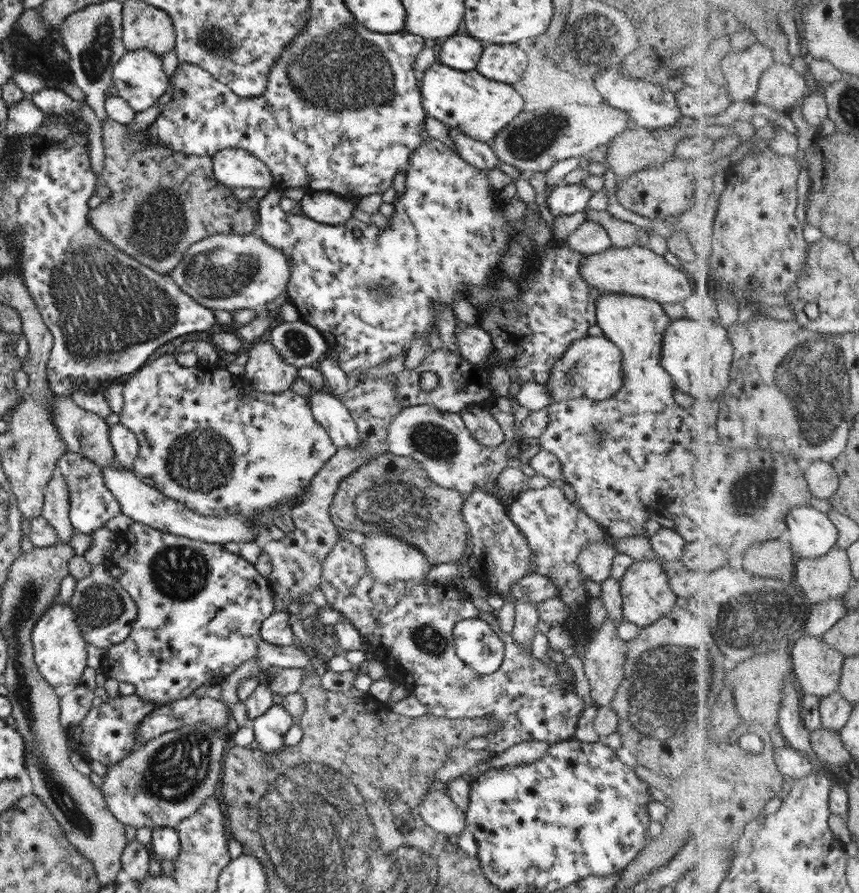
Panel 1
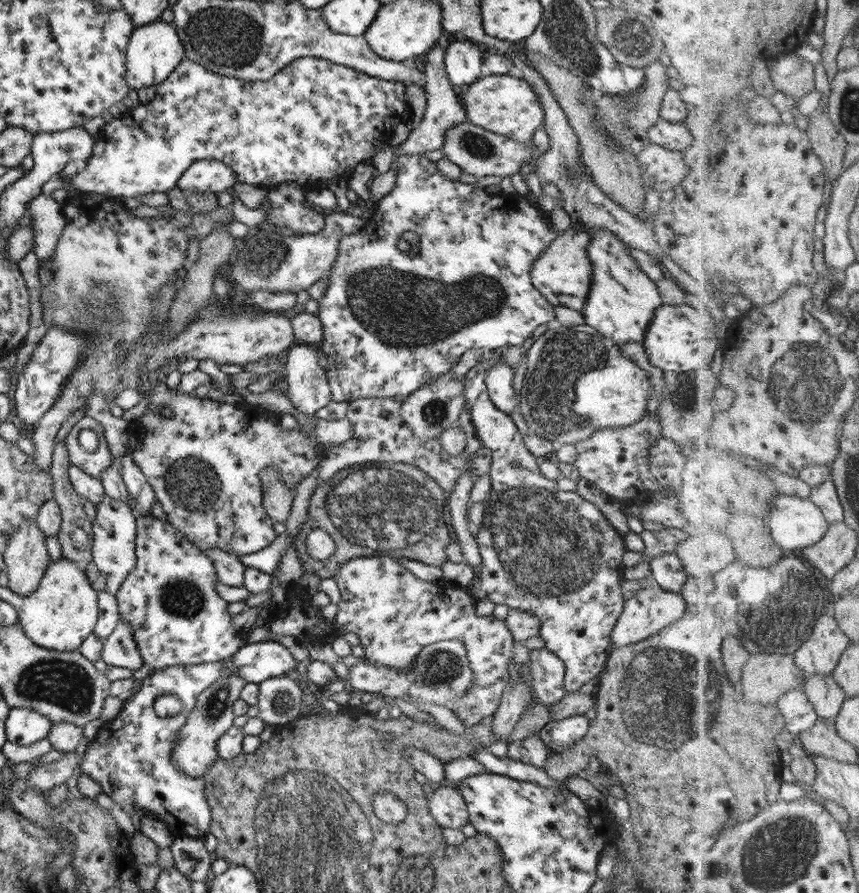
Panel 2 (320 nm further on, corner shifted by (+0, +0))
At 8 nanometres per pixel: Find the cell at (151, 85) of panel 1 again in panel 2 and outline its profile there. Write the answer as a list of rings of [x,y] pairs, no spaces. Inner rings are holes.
[[[155,21],[143,27],[134,28],[129,36],[125,51],[125,80],[128,84],[128,90],[135,92],[139,88],[156,86],[164,78],[169,76],[170,72],[178,65],[178,62],[184,58],[184,48],[181,46],[181,40],[175,34],[173,24],[166,24],[163,21]]]

